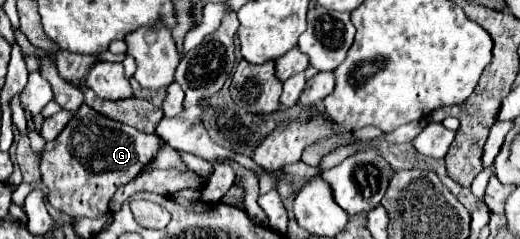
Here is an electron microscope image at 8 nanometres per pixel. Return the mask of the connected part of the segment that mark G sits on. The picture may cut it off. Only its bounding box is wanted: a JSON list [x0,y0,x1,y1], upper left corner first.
[41,104,163,218]

